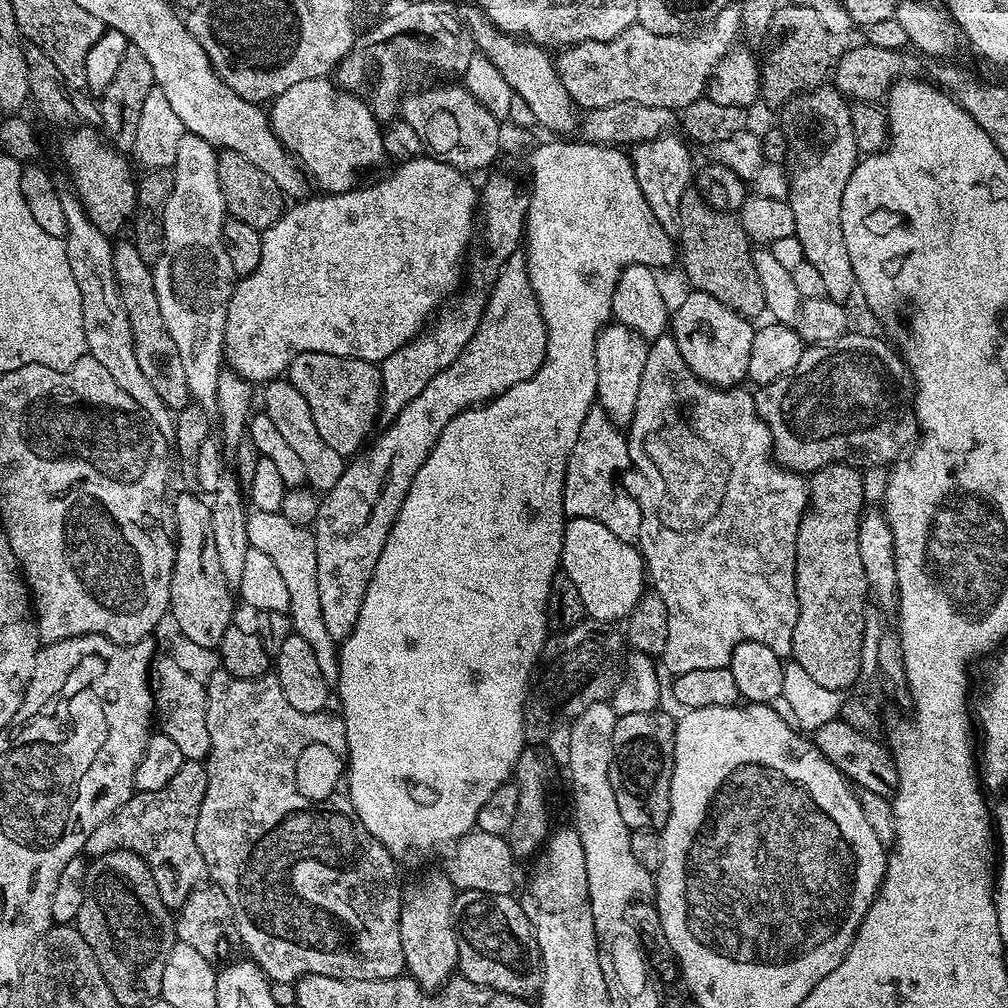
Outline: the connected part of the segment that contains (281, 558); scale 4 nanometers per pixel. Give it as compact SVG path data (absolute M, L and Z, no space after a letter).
M279 512L247 513L246 534L250 548L262 550L274 561L290 594L290 606L287 614L292 620L292 631L297 636L310 642L310 650L314 650L314 658L318 658L318 667L322 669L322 678L332 686L340 673L338 641L330 638L330 630L326 630L326 621L322 619L322 605L318 598L318 558L316 557L316 537L302 526L294 526L294 522L286 522Z

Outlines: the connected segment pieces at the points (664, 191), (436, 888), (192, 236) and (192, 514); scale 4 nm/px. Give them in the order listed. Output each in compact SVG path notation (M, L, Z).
M665 134L656 140L635 145L630 155L638 186L642 186L642 194L646 194L650 210L654 210L654 218L662 222L662 230L666 230L666 234L676 238L679 237L682 226L682 194L686 194L686 190L694 184L694 164L692 168L692 156L687 148L689 145L672 135Z
M443 871L432 872L421 884L412 884L402 892L400 906L400 937L404 951L404 967L407 975L420 983L425 990L439 990L452 979L457 971L458 938L452 907L457 889Z
M185 132L182 142L178 142L178 158L174 165L174 190L170 194L170 198L164 207L164 249L158 258L158 262L151 265L154 289L155 293L158 294L158 303L159 309L162 312L162 319L166 324L166 329L170 330L170 338L174 340L174 344L178 349L178 354L181 355L182 366L185 367L186 382L188 387L190 387L193 403L202 407L202 409L209 414L215 413L217 408L218 374L220 373L220 369L224 366L224 327L226 326L226 318L228 317L228 303L232 297L232 289L238 279L234 267L230 264L230 256L222 243L224 223L226 221L226 209L224 206L222 186L218 182L217 155L217 149L213 148L210 142L198 138L192 132Z
M181 491L180 497L176 501L171 501L170 504L170 516L176 519L176 536L174 532L174 555L172 558L172 577L170 578L170 598L168 599L168 612L170 613L170 620L176 623L176 628L193 644L196 648L212 648L212 650L219 649L222 642L222 634L226 634L226 630L233 627L234 620L232 620L232 596L234 600L234 592L231 587L228 586L226 575L222 574L221 563L218 562L217 547L214 546L214 529L211 521L212 505L203 495L195 492Z

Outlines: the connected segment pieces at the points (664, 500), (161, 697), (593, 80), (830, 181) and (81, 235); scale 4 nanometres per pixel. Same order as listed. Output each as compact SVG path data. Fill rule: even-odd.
M670 334L659 336L658 339L651 341L648 345L648 353L646 354L646 367L642 369L642 386L638 386L638 406L634 410L634 418L632 423L627 425L626 439L628 441L628 459L631 467L636 468L638 475L644 479L644 485L638 491L638 499L640 501L640 513L642 514L642 530L638 547L640 555L644 557L644 566L646 569L647 579L650 581L651 587L657 592L662 601L666 604L666 612L669 614L669 634L666 637L666 646L662 655L662 660L668 664L680 664L678 668L679 674L686 674L693 666L726 666L730 662L730 658L734 654L734 650L742 642L747 640L757 640L762 642L762 646L770 646L770 650L774 650L774 654L778 654L782 658L791 657L792 643L794 642L794 626L798 626L798 594L796 593L796 543L798 542L798 530L805 512L810 507L810 484L801 473L791 472L789 468L784 468L776 462L775 455L772 450L772 431L766 426L766 422L762 422L762 418L756 412L756 397L751 391L747 392L747 387L733 386L731 388L716 388L712 384L707 384L705 380L699 380L694 374L694 370L690 370L690 366L686 366L686 358L682 358L682 350L678 350L678 342Z
M164 656L150 669L150 683L154 701L154 720L159 731L166 734L182 750L185 760L207 761L210 750L210 730L206 730L206 684L191 676L182 665Z
M739 7L723 8L712 21L707 32L708 36L700 36L704 34L667 36L666 34L654 34L641 24L635 23L613 40L606 42L591 40L585 44L574 44L567 47L561 51L564 53L560 57L558 55L555 57L556 73L560 75L562 86L566 86L573 104L580 110L591 110L615 104L641 104L655 108L682 110L686 106L690 106L690 102L699 100L705 95L712 73L720 64L720 60L733 51L734 45L737 43L735 40L741 39L742 21Z
M821 86L793 96L780 113L782 114L779 123L788 140L787 201L794 210L795 235L798 242L802 242L805 261L822 274L823 285L826 286L825 297L844 302L851 292L857 291L857 286L854 266L850 266L850 253L846 250L846 238L842 234L842 194L846 194L846 182L850 182L850 174L856 169L858 157L861 155L851 125L849 101L834 86Z
M73 193L61 195L62 210L65 211L67 234L63 237L66 246L66 258L69 259L70 270L73 271L74 282L82 299L83 330L86 333L87 355L93 356L105 370L114 377L114 382L146 410L150 422L158 426L165 440L172 442L175 438L176 417L172 409L154 394L154 386L150 386L146 374L138 367L138 354L134 350L134 334L130 330L130 322L122 304L121 296L115 282L113 268L113 243L98 226L90 222L88 212L78 196Z

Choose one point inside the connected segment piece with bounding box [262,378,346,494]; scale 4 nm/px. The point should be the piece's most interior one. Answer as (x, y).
(287, 409)

